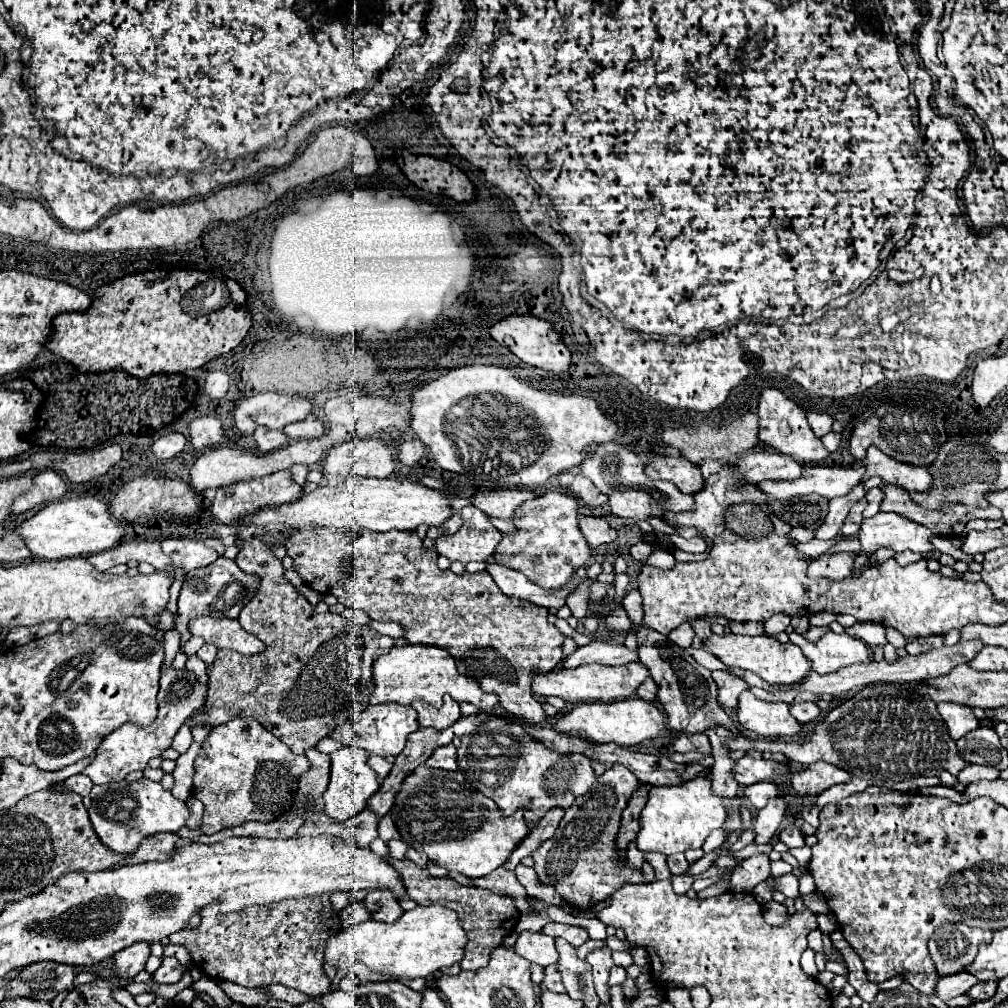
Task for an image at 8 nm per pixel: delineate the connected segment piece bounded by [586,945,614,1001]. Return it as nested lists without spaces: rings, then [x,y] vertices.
[[[604,945],[602,949],[594,949],[588,953],[586,961],[590,963],[592,967],[592,975],[594,975],[594,985],[596,985],[596,991],[598,991],[598,997],[600,1001],[610,1001],[610,993],[608,993],[608,975],[610,975],[610,969],[614,967],[614,961],[612,961],[612,951]]]

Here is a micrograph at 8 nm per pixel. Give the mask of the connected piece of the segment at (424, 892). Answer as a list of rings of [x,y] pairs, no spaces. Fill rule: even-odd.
[[[388,857],[388,861],[402,875],[408,897],[412,901],[416,901],[418,905],[442,905],[442,907],[448,907],[458,913],[460,923],[462,923],[464,931],[468,933],[466,953],[460,963],[462,969],[486,967],[492,949],[502,945],[504,937],[512,933],[512,929],[516,927],[516,923],[520,919],[520,913],[514,907],[514,899],[510,895],[500,895],[500,893],[494,893],[488,889],[478,889],[474,885],[460,885],[460,883],[452,881],[450,877],[432,877],[426,869],[420,869],[412,861],[398,861],[392,857]],[[512,919],[514,919],[514,925],[510,925]]]

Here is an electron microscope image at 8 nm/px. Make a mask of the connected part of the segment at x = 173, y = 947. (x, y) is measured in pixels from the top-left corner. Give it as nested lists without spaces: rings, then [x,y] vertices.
[[[169,943],[164,947],[163,956],[175,956],[183,966],[192,967],[189,951],[184,946]]]

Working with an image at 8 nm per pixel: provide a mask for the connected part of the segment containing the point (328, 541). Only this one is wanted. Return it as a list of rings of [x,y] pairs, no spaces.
[[[306,529],[306,531],[296,531],[292,535],[286,537],[284,541],[284,547],[286,547],[286,555],[292,557],[294,565],[292,569],[302,577],[302,581],[326,595],[334,595],[340,603],[344,603],[348,609],[362,609],[368,613],[370,619],[376,619],[376,621],[396,621],[402,625],[404,629],[404,641],[410,643],[410,645],[418,645],[418,643],[424,643],[424,645],[434,645],[434,647],[442,647],[446,649],[448,653],[452,653],[456,657],[456,665],[460,667],[460,673],[468,673],[468,675],[474,675],[474,677],[492,677],[492,679],[498,679],[496,683],[480,683],[482,689],[490,691],[490,693],[498,693],[502,699],[500,699],[500,705],[502,709],[508,711],[508,715],[516,717],[516,719],[522,719],[530,725],[540,725],[544,721],[548,721],[548,715],[544,713],[542,705],[534,699],[534,695],[530,693],[530,669],[542,669],[542,673],[548,673],[552,669],[558,667],[558,663],[564,659],[562,657],[562,643],[564,643],[564,635],[552,625],[548,623],[548,609],[546,607],[538,607],[538,605],[532,605],[532,603],[524,603],[524,601],[518,601],[518,599],[512,599],[512,597],[506,597],[498,585],[494,583],[494,579],[490,577],[490,573],[480,573],[480,575],[472,575],[472,573],[464,573],[464,575],[454,575],[452,571],[440,571],[438,565],[436,565],[436,559],[438,555],[434,553],[434,549],[426,549],[422,539],[414,533],[414,531],[390,531],[390,533],[374,533],[374,531],[368,531],[368,529],[358,529],[358,531],[350,531],[350,533],[330,533],[328,529]]]

